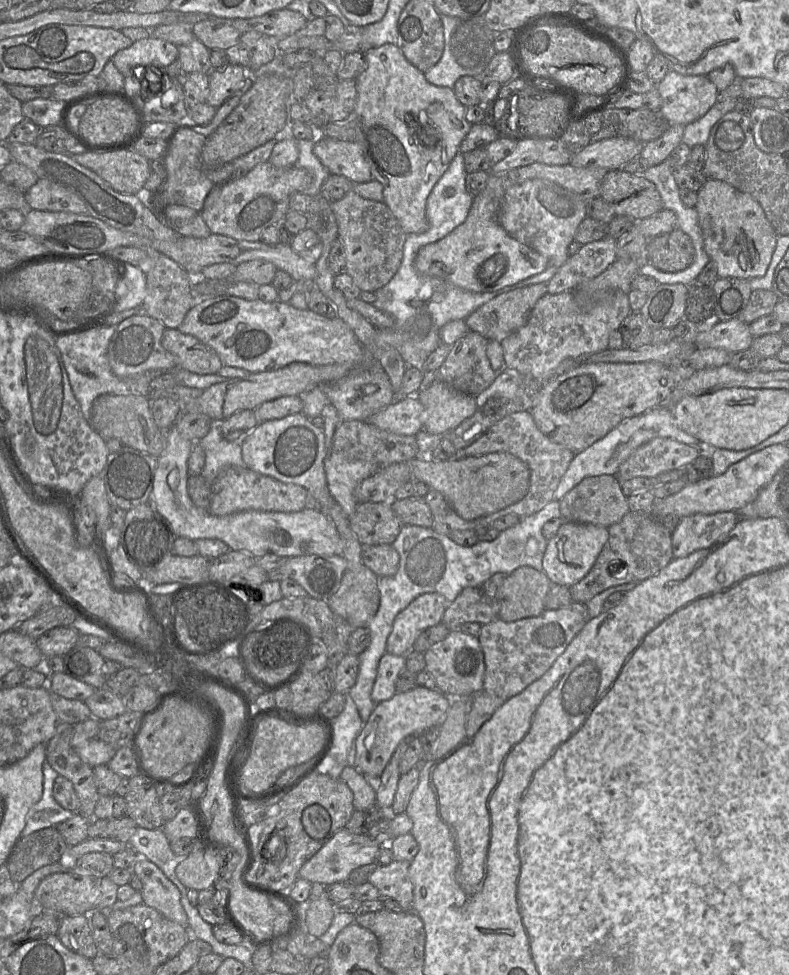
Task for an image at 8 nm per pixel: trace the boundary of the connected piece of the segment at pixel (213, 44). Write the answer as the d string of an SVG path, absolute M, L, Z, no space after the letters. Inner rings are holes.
M209 18L192 25L194 37L209 50L226 50L240 43L241 32L230 22L229 18Z

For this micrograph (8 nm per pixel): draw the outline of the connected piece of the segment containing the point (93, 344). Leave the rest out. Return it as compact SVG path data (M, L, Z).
M102 324L84 332L56 338L56 345L61 353L72 391L88 423L90 422L92 403L98 396L103 394L136 394L148 397L150 393L150 380L160 374L170 372L148 371L135 379L120 379L115 376L109 365L107 350L116 327L117 325Z

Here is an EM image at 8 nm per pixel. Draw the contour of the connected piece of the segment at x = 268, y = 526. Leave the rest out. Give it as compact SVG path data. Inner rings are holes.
M174 425L165 432L167 444L157 458L148 502L166 521L175 537L193 541L219 539L225 542L230 550L249 553L255 558L267 553L289 558L302 555L343 555L343 543L334 524L316 507L306 507L298 512L248 510L215 516L195 506L187 490L187 461L193 441L183 437Z

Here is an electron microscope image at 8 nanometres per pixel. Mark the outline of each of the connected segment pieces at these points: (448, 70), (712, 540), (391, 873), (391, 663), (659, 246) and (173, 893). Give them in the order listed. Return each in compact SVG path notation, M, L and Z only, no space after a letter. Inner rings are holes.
M440 13L440 19L444 32L444 50L440 60L424 75L432 85L453 89L455 82L463 76L482 75L496 53L493 43L500 32L489 29L483 16L461 19Z
M733 511L698 513L681 518L672 532L673 557L685 557L715 545L732 531L738 521L739 514Z
M394 860L388 865L378 865L369 877L369 882L379 890L381 897L394 898L403 910L412 910L414 899L409 866L410 862Z
M385 653L381 657L371 693L371 698L375 703L389 700L396 694L396 680L404 668L406 668L405 656Z
M678 228L648 240L645 251L646 261L665 273L681 272L695 259L690 237Z
M138 858L133 865L142 883L142 902L160 912L167 919L187 927L187 915L180 901L180 892L158 866L146 858Z

